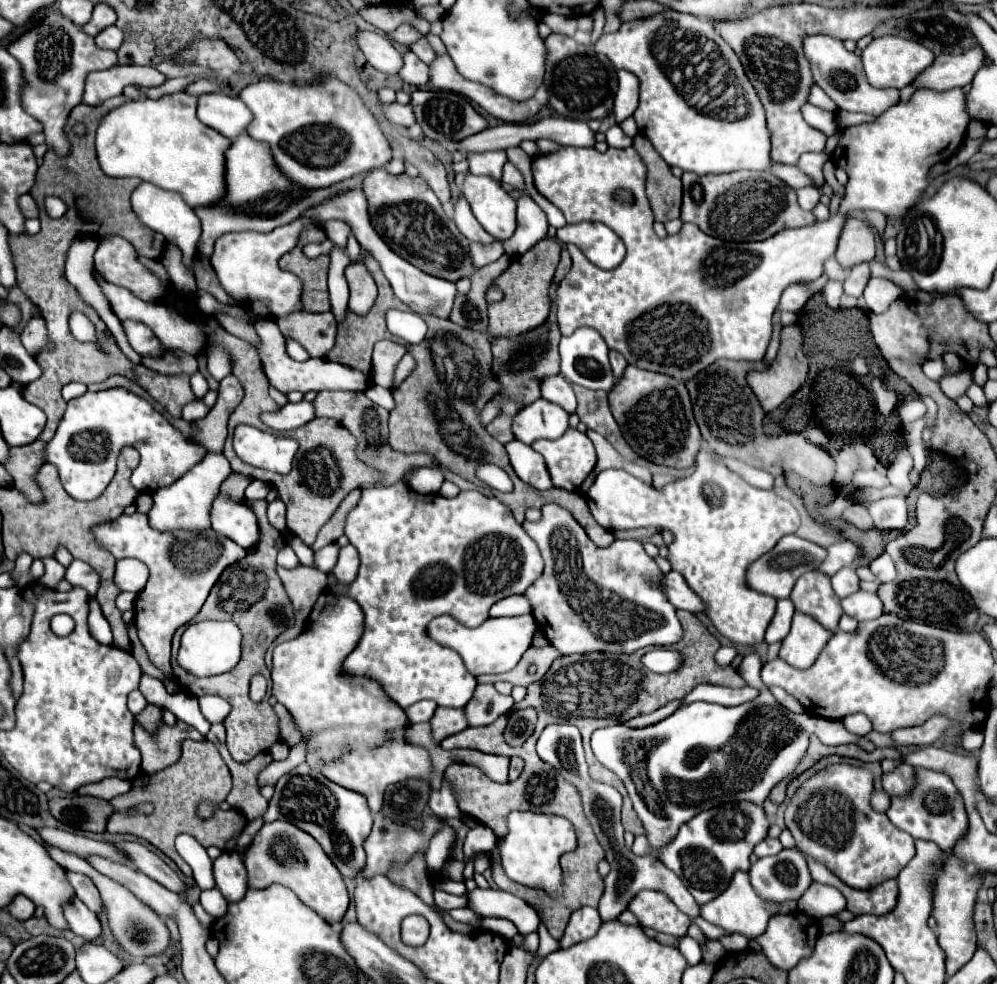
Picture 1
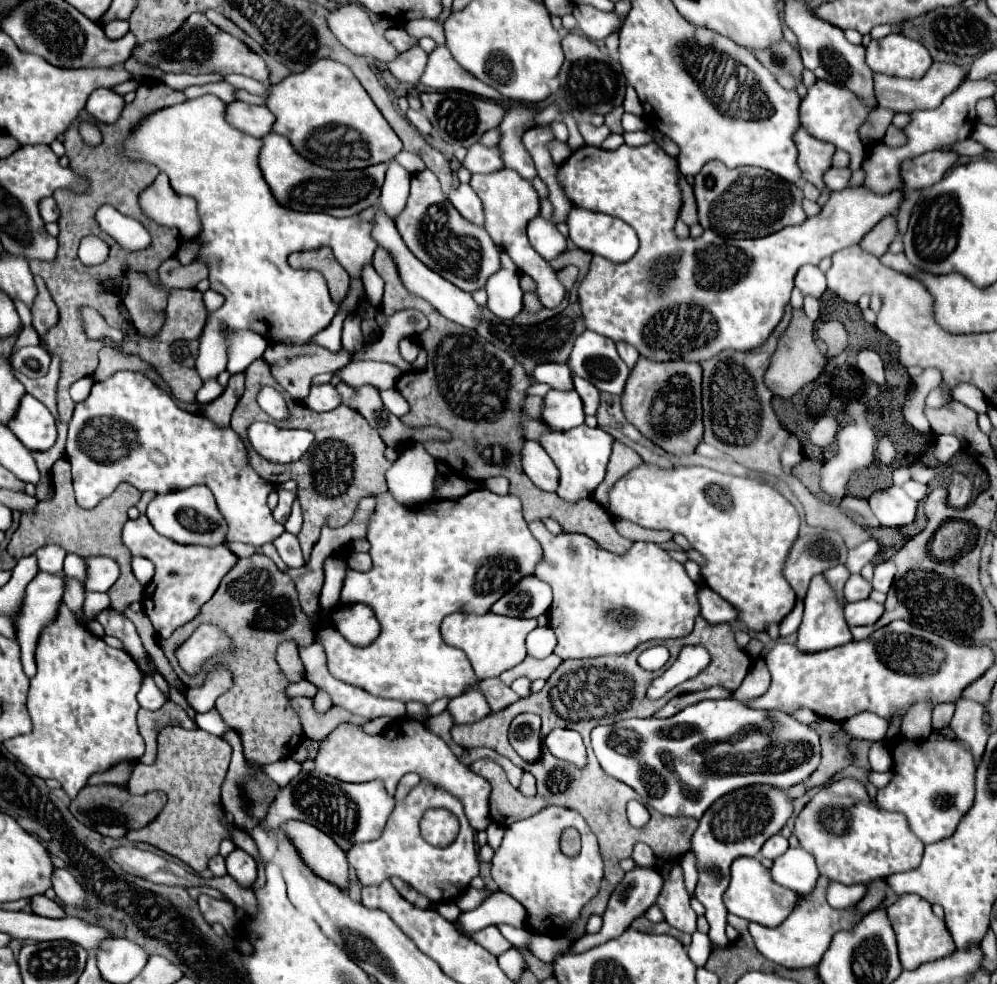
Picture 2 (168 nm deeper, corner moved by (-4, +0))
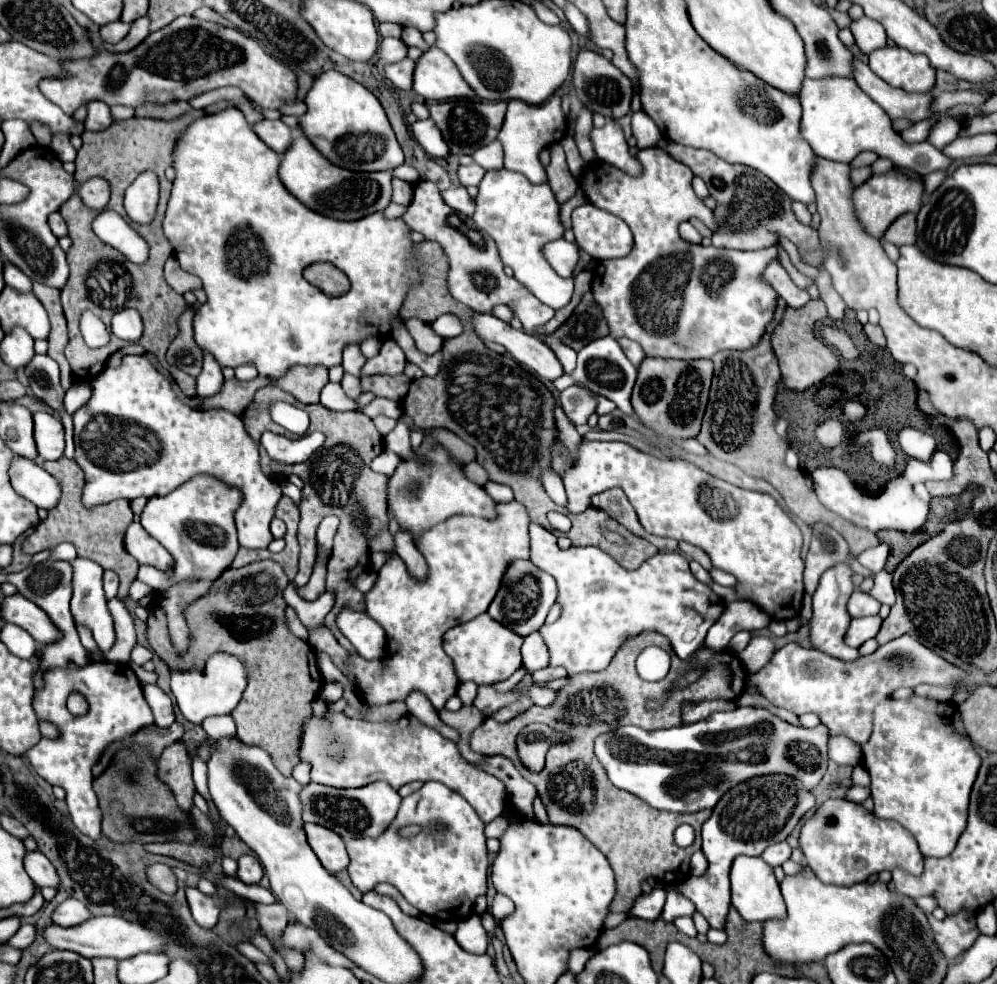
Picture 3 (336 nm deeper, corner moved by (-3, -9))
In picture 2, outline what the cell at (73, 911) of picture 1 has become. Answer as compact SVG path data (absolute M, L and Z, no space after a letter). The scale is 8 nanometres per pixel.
M53 869L51 875L51 883L53 889L59 897L59 901L69 907L69 905L77 905L77 907L87 907L85 903L85 893L81 889L81 885L71 877L71 873L67 873L67 869Z

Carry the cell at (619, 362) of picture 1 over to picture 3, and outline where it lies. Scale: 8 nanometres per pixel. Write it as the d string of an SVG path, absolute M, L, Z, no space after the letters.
M620 338L618 342L620 342L624 354L630 358L630 362L634 362L634 366L640 366L640 362L644 360L644 352L642 352L642 348L640 348L636 342L628 340L628 338Z

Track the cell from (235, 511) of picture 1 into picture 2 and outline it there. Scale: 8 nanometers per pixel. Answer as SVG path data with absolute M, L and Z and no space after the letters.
M117 371L109 379L95 383L91 395L83 403L75 405L75 413L69 423L65 457L73 465L77 503L85 509L95 507L101 499L109 497L119 483L131 483L139 491L153 493L169 493L191 485L207 485L213 491L219 511L229 525L227 541L241 541L261 547L275 541L285 531L285 527L273 519L271 509L267 507L267 495L275 489L275 485L259 477L259 473L255 473L255 469L249 465L247 447L241 437L237 437L231 427L223 429L205 415L191 415L179 409L167 391L139 371Z

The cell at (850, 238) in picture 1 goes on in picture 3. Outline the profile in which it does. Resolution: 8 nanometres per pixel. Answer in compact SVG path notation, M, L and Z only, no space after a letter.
M908 212L902 214L898 220L894 220L894 224L884 232L884 240L894 246L914 244L914 232L916 232L916 214Z

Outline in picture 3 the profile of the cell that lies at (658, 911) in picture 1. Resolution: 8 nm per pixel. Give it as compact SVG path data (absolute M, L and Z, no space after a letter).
M680 916L680 918L676 918L676 920L674 920L674 926L676 926L680 932L684 932L686 936L696 938L696 928L694 928L692 918L688 918L688 916Z

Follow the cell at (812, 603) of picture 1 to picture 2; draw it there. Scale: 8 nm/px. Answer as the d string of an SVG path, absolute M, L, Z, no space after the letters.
M837 565L837 567L831 567L831 569L827 569L823 575L827 577L827 581L829 581L829 583L833 585L833 589L837 591L837 597L839 597L839 601L843 601L843 603L845 603L845 597L843 597L841 593L843 593L843 585L845 585L845 581L851 577L849 569L847 569L845 565Z

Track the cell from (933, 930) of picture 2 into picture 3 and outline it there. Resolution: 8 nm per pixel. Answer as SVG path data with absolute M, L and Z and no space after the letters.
M932 914L926 916L930 918L930 928L934 930L934 938L938 940L938 950L942 950L942 954L950 962L956 960L966 948L970 948L972 942L980 936L972 916L956 914L948 916L942 922L938 922Z

